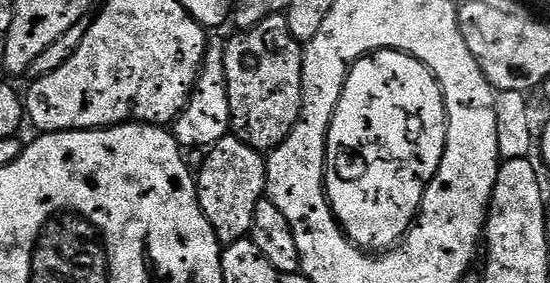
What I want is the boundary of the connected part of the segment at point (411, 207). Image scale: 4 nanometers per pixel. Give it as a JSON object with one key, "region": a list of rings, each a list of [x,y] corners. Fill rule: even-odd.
{"region":[[[372,51],[362,59],[357,59],[350,68],[348,77],[344,81],[344,89],[340,93],[340,101],[334,110],[330,128],[326,134],[326,196],[330,207],[334,211],[334,218],[342,227],[351,243],[361,247],[367,253],[381,253],[398,246],[406,237],[406,232],[418,218],[418,211],[422,208],[422,198],[432,177],[440,169],[440,161],[444,157],[446,148],[446,106],[440,85],[436,77],[416,57],[406,55],[403,51]]]}

